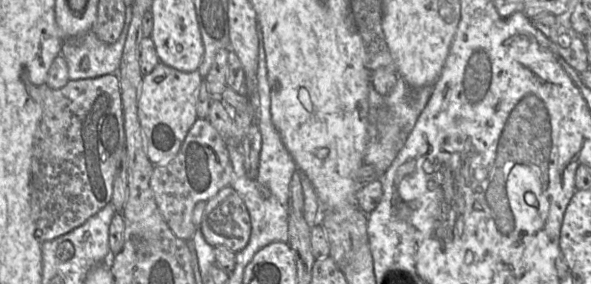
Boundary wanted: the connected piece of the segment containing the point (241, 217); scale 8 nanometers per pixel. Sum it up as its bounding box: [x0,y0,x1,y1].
[198,187,251,253]

